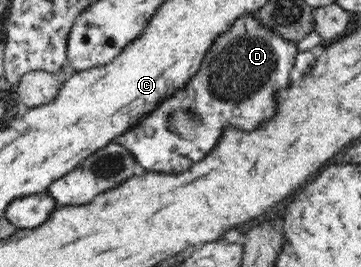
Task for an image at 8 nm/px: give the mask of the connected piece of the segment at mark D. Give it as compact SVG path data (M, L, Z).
M254 16L236 19L232 29L212 43L198 73L152 113L114 143L127 149L145 170L178 173L211 152L223 127L252 129L272 115L272 93L288 85L288 72L298 53L296 42L272 35Z

